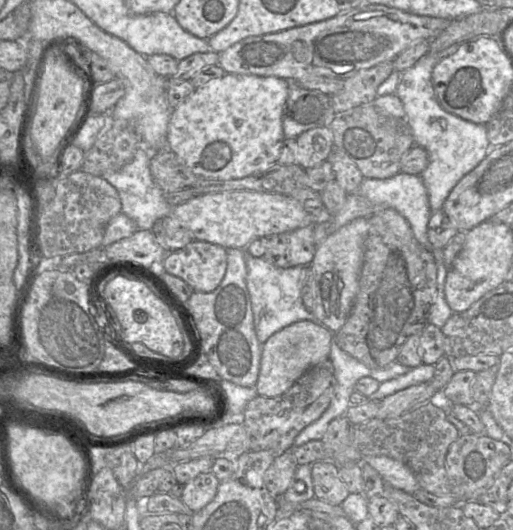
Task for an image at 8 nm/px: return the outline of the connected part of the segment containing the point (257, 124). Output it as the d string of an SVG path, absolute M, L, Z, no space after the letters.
M228 74L202 85L172 109L167 147L194 174L240 179L276 163L285 139L282 115L290 82L274 76Z

